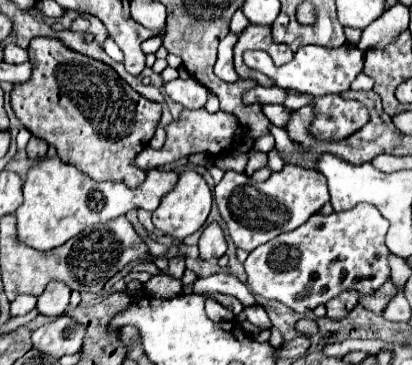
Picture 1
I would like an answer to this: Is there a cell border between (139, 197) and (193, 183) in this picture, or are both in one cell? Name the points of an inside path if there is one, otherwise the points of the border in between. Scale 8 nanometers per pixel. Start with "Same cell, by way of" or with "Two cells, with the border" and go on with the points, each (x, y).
Two cells, with the border (152, 212), (160, 206), (162, 198), (174, 189), (174, 186), (178, 183), (179, 174)

